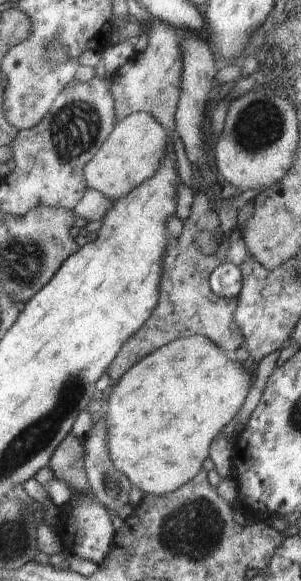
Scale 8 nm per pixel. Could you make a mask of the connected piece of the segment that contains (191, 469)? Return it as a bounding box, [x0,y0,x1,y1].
[102,335,249,496]

